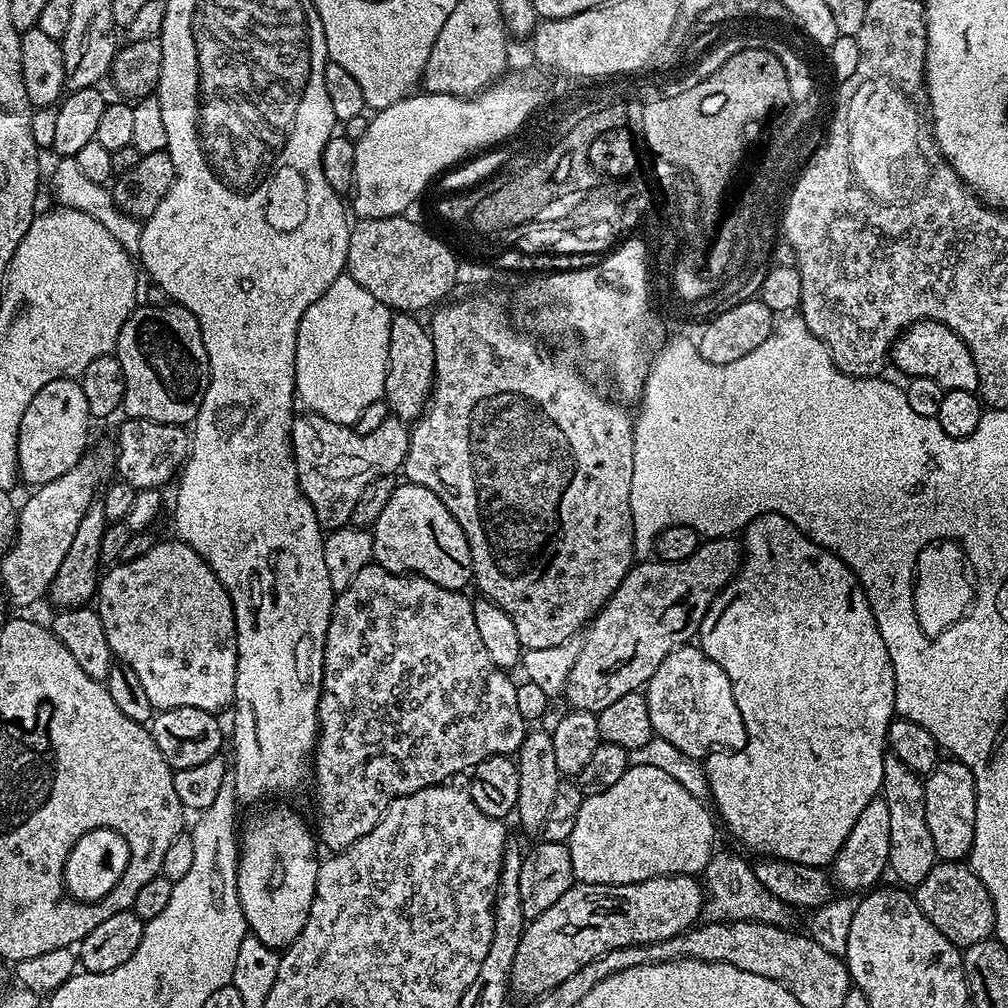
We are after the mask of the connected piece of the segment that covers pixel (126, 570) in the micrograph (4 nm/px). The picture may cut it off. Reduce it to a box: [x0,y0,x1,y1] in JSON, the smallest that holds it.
[94,538,236,714]

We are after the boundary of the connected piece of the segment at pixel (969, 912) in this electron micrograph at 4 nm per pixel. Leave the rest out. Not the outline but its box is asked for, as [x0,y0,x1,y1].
[914,862,996,950]

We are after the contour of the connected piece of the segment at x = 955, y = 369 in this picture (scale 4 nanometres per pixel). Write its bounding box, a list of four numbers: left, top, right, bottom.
[890,320,980,391]

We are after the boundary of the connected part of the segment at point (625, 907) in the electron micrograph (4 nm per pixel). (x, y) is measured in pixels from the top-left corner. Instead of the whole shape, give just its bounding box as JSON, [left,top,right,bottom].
[511,876,702,1002]

